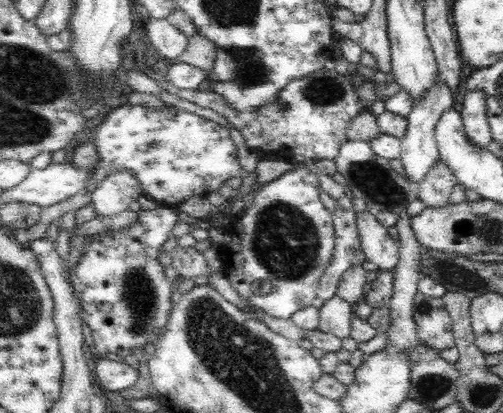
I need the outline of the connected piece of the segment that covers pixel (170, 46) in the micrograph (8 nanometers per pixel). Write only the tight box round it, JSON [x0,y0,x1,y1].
[146,17,188,59]

